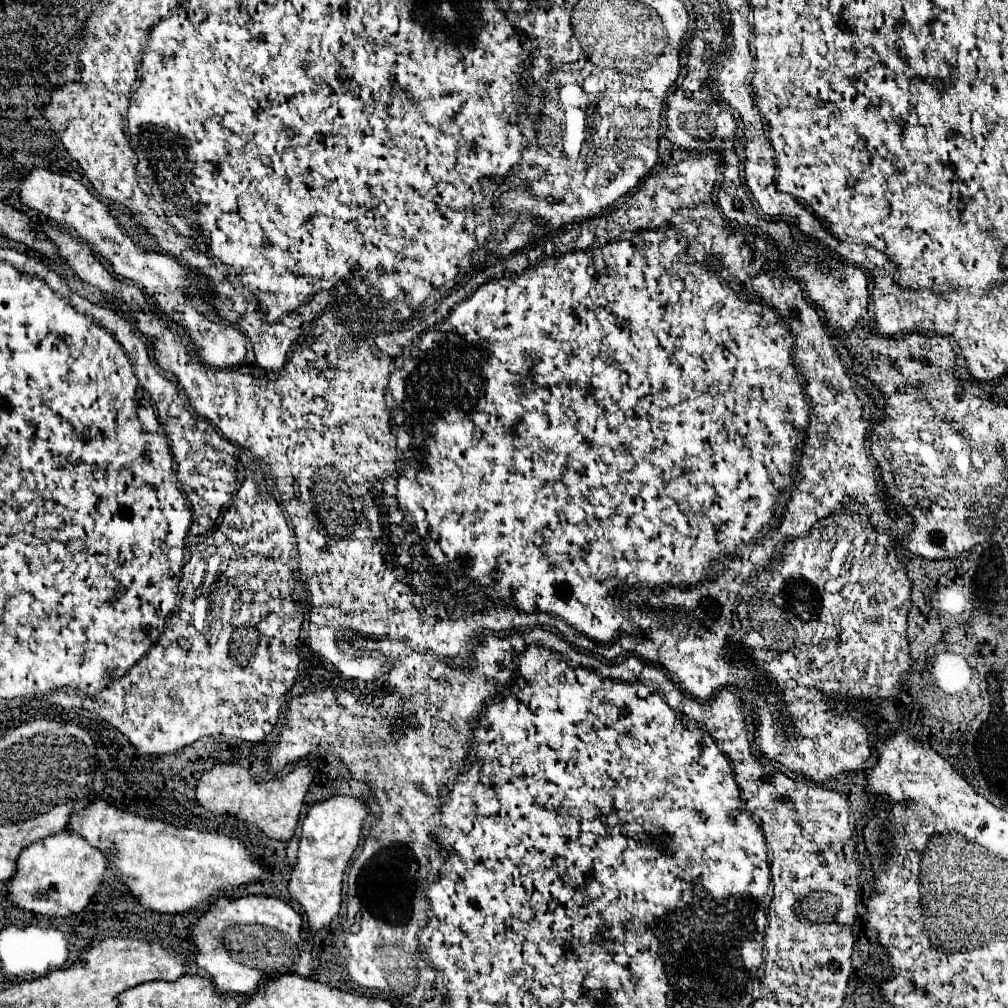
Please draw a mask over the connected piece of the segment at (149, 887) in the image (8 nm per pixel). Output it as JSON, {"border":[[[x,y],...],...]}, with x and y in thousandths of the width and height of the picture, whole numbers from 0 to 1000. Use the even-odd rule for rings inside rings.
{"border":[[[100,793],[90,795],[84,805],[72,809],[66,822],[76,824],[98,842],[116,842],[114,854],[108,860],[142,900],[160,906],[186,906],[205,898],[213,884],[229,886],[267,864],[261,854],[253,854],[247,848],[239,832],[174,820],[164,814],[112,803],[112,799],[104,799]]]}

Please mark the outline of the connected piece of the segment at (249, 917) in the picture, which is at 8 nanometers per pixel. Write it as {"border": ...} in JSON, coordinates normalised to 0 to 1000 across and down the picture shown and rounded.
{"border":[[[245,888],[237,892],[217,890],[207,900],[207,904],[201,906],[201,910],[189,920],[189,932],[195,939],[195,957],[211,969],[213,979],[219,985],[247,987],[247,985],[253,985],[253,981],[265,971],[271,971],[283,965],[309,969],[309,938],[299,932],[299,918],[301,918],[299,908],[279,892],[259,890],[259,888],[257,890]]]}

